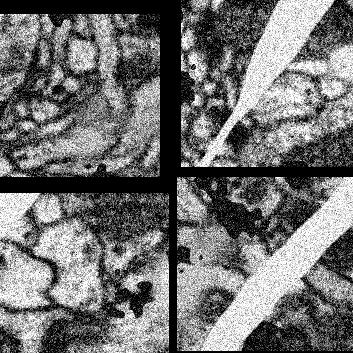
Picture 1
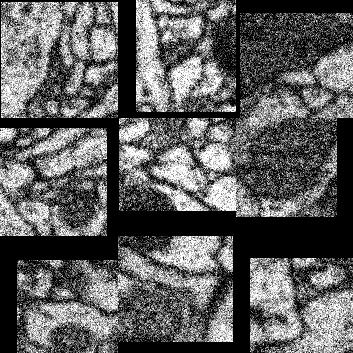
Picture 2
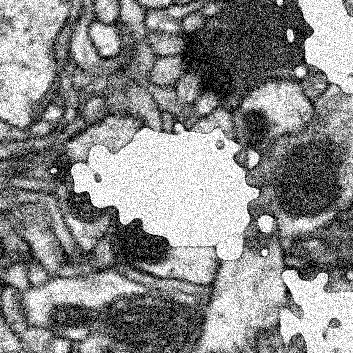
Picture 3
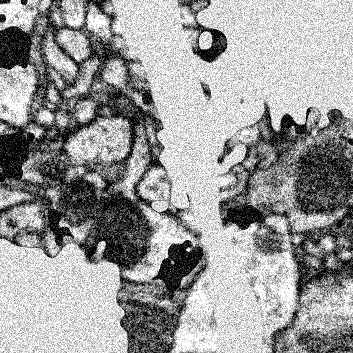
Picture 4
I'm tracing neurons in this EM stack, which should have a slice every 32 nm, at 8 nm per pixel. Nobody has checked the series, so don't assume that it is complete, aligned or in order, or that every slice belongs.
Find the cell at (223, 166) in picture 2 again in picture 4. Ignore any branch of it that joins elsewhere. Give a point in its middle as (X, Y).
(224, 181)

